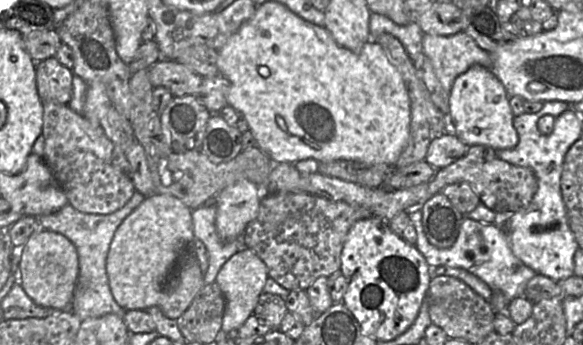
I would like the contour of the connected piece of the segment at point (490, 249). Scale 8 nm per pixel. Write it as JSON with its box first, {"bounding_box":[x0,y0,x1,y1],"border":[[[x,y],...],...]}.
{"bounding_box":[416,217,536,302],"border":[[[464,217],[459,235],[449,248],[438,248],[432,245],[423,228],[418,228],[418,231],[416,247],[430,267],[437,267],[438,263],[464,267],[465,270],[483,280],[493,292],[500,292],[507,302],[523,296],[527,282],[536,275],[534,270],[526,266],[512,253],[503,230],[496,224],[482,223]]]}

